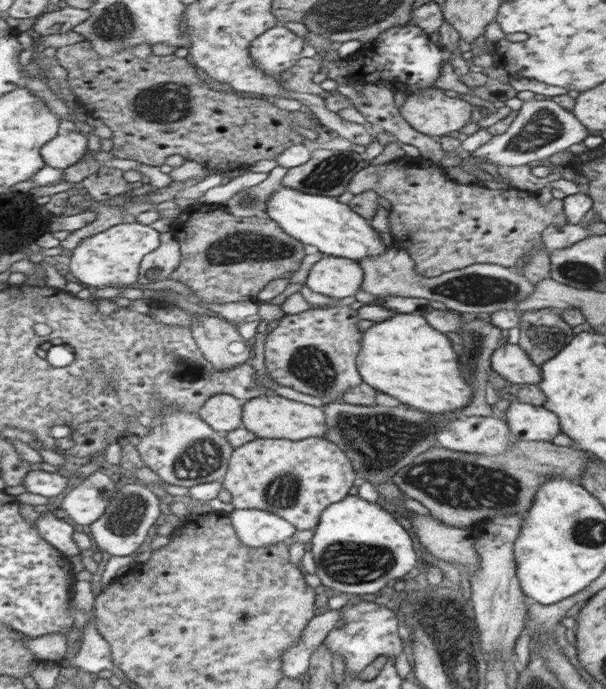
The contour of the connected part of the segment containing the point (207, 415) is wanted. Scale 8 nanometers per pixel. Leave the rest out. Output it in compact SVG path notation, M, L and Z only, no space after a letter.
M219 394L207 398L195 414L214 431L230 432L239 426L241 404L237 398Z

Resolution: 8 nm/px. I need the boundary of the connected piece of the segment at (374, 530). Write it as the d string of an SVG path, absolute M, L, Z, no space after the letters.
M347 495L335 502L335 506L323 514L323 522L318 523L310 540L314 574L325 588L334 592L373 595L389 580L407 574L415 564L407 532L375 502L371 504L357 495Z

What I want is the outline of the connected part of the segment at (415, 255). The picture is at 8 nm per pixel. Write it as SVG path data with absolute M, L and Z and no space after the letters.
M403 155L388 163L373 165L369 169L363 167L358 175L353 175L347 185L351 191L365 190L372 187L381 198L390 203L387 219L389 232L394 238L393 249L405 250L414 261L416 274L433 278L450 270L466 268L471 264L495 264L511 268L513 264L535 244L541 244L539 234L551 225L567 223L563 214L563 202L552 198L543 206L537 204L533 193L515 189L481 188L477 184L455 184L445 178L443 170L435 166L423 166L421 162L413 162L413 157Z

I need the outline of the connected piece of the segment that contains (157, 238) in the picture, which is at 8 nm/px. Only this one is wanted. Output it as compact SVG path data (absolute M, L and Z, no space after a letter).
M135 220L132 223L121 223L89 236L79 242L70 260L70 272L85 287L111 287L115 284L130 285L139 282L143 260L162 246L162 234L149 225Z

